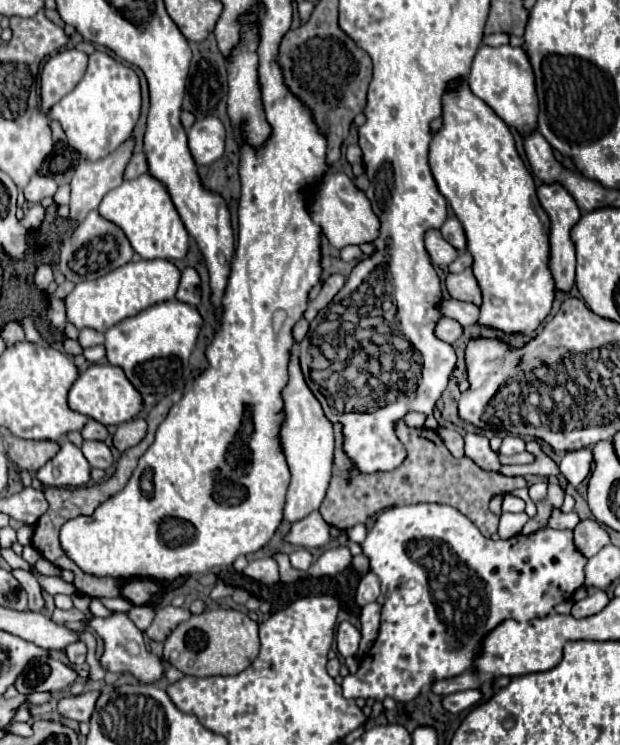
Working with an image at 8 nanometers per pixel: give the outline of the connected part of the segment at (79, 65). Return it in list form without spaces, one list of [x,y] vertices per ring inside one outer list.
[[[62,50],[52,56],[42,70],[40,76],[40,98],[42,112],[48,114],[50,108],[60,102],[84,76],[88,64],[88,56],[80,50]]]

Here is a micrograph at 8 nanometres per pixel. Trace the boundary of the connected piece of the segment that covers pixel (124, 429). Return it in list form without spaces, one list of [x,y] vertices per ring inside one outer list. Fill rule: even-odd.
[[[134,418],[134,420],[124,422],[124,424],[120,424],[120,426],[116,428],[116,432],[114,432],[114,436],[112,436],[112,444],[114,444],[120,452],[124,452],[124,450],[136,446],[144,436],[146,436],[146,420]]]

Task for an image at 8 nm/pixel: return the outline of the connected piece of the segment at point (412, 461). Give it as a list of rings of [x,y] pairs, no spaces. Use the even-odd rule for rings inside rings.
[[[400,420],[396,424],[398,438],[402,440],[402,444],[408,450],[408,456],[400,468],[396,468],[394,472],[376,472],[370,476],[362,476],[360,472],[350,472],[350,476],[354,476],[354,480],[342,480],[342,476],[338,476],[338,472],[342,472],[342,468],[346,468],[346,464],[350,464],[350,460],[346,460],[346,456],[342,456],[342,448],[338,448],[338,440],[342,440],[340,430],[342,428],[338,428],[338,424],[336,424],[334,426],[334,432],[336,432],[334,474],[332,474],[332,482],[326,492],[326,498],[320,506],[322,518],[330,526],[336,526],[340,530],[348,530],[356,524],[364,524],[370,516],[378,514],[382,508],[402,506],[402,504],[418,504],[418,502],[438,502],[438,504],[450,504],[450,506],[458,508],[464,516],[468,516],[480,528],[480,532],[486,538],[490,538],[492,534],[496,534],[498,520],[500,520],[500,516],[490,512],[490,508],[488,508],[490,500],[498,494],[508,494],[514,488],[528,486],[528,482],[524,478],[508,478],[500,472],[482,470],[474,460],[470,460],[470,458],[466,460],[466,456],[462,460],[452,456],[452,462],[450,462],[450,452],[446,450],[444,442],[440,440],[440,436],[434,430],[410,428],[404,420]]]

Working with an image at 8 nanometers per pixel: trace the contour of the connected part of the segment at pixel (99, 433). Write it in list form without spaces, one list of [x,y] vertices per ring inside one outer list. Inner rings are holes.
[[[88,420],[86,426],[82,428],[82,438],[84,440],[106,440],[108,430],[106,430],[106,426],[98,424],[96,420]]]

